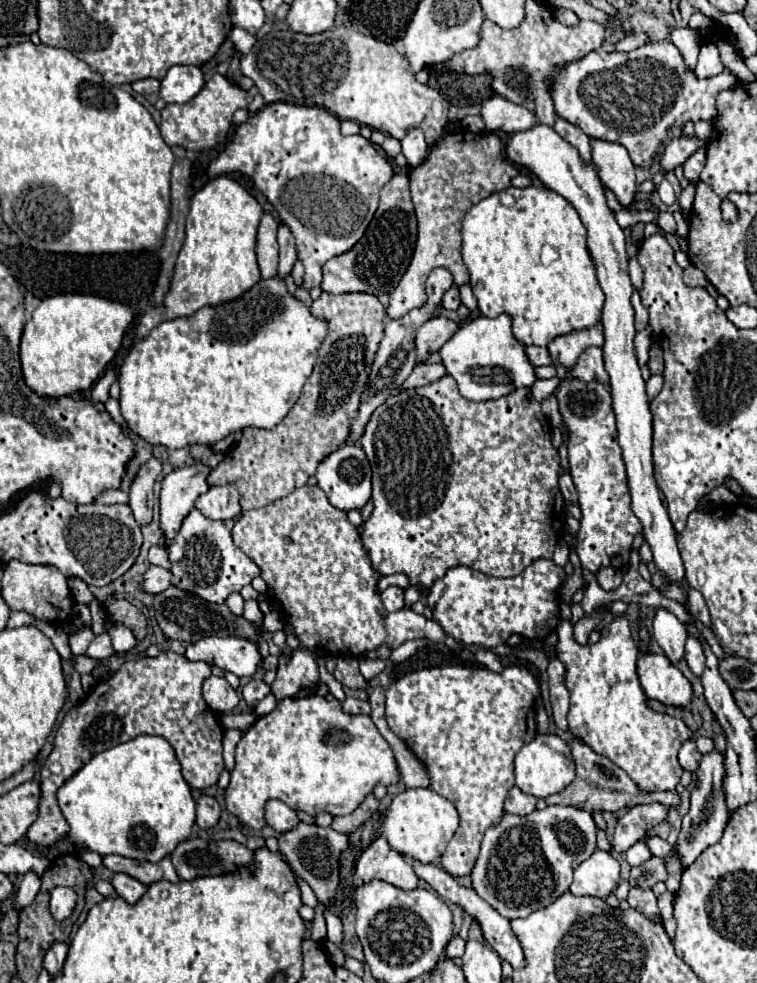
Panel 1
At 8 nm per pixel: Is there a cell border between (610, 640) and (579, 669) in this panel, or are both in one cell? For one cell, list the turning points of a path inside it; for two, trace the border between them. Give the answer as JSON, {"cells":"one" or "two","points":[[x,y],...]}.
{"cells":"one","points":[[597,657],[587,669]]}

